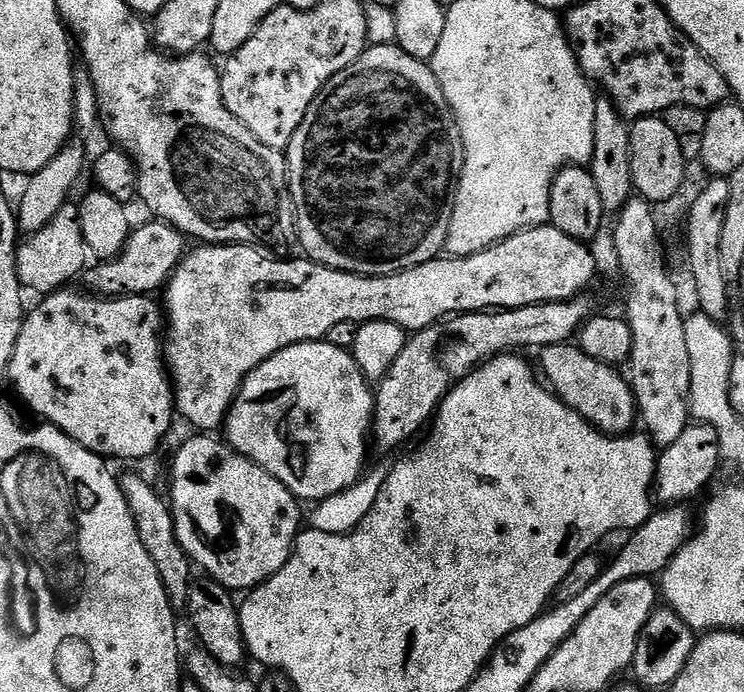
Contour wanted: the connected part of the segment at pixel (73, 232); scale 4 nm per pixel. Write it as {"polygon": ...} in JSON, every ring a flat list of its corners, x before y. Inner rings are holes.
{"polygon":[[75,203,65,204,58,214,42,230,31,233,19,241,16,249,16,270,21,289,39,294,51,294,67,289,72,279,85,271,86,249,80,225,80,210]]}

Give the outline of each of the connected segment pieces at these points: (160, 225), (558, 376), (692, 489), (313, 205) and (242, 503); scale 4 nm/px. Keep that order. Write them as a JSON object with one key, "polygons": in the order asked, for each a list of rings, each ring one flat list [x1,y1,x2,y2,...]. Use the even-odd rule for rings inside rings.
{"polygons":[[[151,222,141,228,131,229,124,249,115,260,102,260,83,273,83,287,93,296,115,298,118,296,147,296,156,294,167,285,186,255,185,236,174,226,163,222]],[[572,342,541,348,538,356,538,372,547,387,566,407,577,412,592,427,609,438,627,437,635,429,632,427,637,427,638,409,632,385,616,373,619,371,613,365,598,362,598,358,590,358,590,354]],[[689,422,681,436,659,453,656,461,656,479,654,496,664,506,684,506,692,500,712,479,716,471,722,468,718,430,699,422]],[[395,44,386,46,371,45,342,74,334,74,330,82,314,98,314,102,306,110,306,118,302,118,302,126,294,134,294,138,286,149,288,161,288,189,292,195,292,205,296,211,296,234,299,247,304,247,303,255,315,260,317,264,325,264,328,268,337,268,343,272,353,272,359,276,389,276,407,268,417,268,422,262,437,259,445,251,444,243,450,230,452,217,452,201,456,190,456,182,464,165,464,143,452,112,448,109,446,98,442,94,442,86,438,86,438,78,434,78,431,67,418,58,410,58]],[[196,434,193,437,193,440,186,441,177,450,176,457,172,460,172,496,170,495,170,503,172,505,172,517,174,518,178,542,193,565,197,569,205,568,208,571,205,573,211,579,220,583,223,588,229,590,237,590,236,588,244,588,243,590,254,589,260,584,266,583,274,574,278,574,278,570,282,570,282,566,286,566,286,562,292,557,292,548,296,545,296,537,301,531,301,501,298,499,297,493,289,485,284,484,278,478,274,478,266,470,262,470,262,466,258,466,252,460,246,459,242,454,238,454,223,439,215,440,217,437,212,434]]]}

